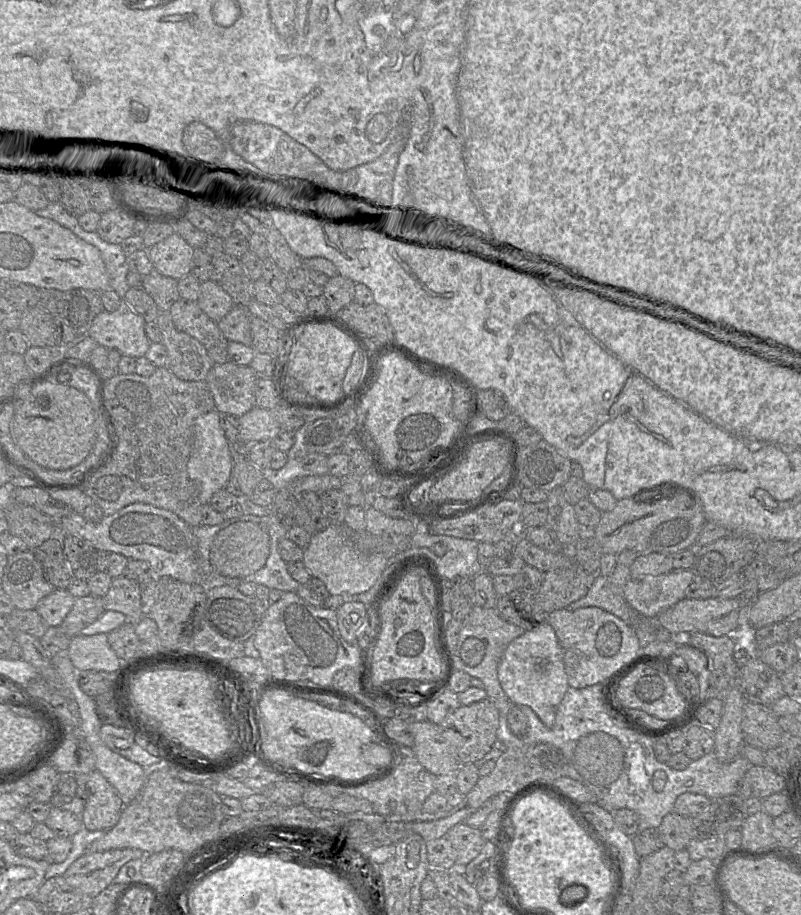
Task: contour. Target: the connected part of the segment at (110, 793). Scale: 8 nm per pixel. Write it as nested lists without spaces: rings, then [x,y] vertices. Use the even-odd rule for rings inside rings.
[[[99,771],[86,775],[87,800],[81,815],[82,827],[89,831],[108,831],[118,822],[124,807],[115,788]]]

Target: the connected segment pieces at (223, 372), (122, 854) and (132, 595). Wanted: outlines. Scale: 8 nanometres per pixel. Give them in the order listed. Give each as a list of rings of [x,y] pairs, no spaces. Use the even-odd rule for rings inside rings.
[[[214,364],[205,381],[219,413],[240,417],[256,406],[257,376],[249,365]]]
[[[132,848],[84,853],[69,866],[63,876],[68,883],[95,898],[113,884],[122,866],[145,855],[141,850]]]
[[[126,576],[112,580],[108,593],[102,598],[105,611],[124,614],[129,623],[142,619],[140,584]]]

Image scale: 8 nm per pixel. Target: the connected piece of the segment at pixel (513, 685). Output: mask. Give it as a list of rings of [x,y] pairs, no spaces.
[[[547,621],[525,631],[508,644],[498,666],[498,679],[513,705],[530,707],[546,727],[553,727],[557,708],[569,684],[562,648],[554,629]]]

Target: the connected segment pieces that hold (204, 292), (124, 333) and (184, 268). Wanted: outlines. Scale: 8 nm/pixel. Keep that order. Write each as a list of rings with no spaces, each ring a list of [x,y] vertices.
[[[211,279],[200,283],[197,303],[215,322],[222,319],[234,307],[230,295]]]
[[[122,299],[119,307],[115,311],[107,312],[103,310],[95,317],[88,335],[90,335],[98,345],[108,350],[115,349],[121,356],[129,356],[137,359],[145,356],[151,343],[145,332],[145,323],[143,317],[136,313],[130,305]]]
[[[176,231],[147,249],[153,268],[180,280],[191,274],[195,248]]]

